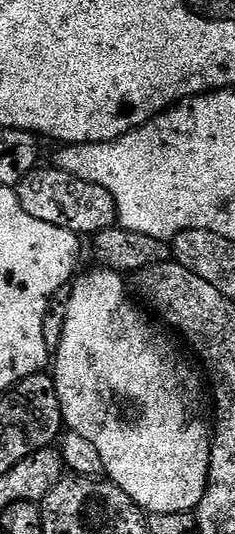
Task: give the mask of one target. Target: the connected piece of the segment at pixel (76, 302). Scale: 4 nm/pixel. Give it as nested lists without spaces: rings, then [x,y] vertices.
[[[95,268],[92,274],[74,279],[65,328],[54,351],[55,401],[62,425],[93,444],[98,465],[103,465],[104,472],[129,501],[147,510],[148,515],[186,514],[196,509],[207,488],[205,454],[195,447],[195,434],[187,419],[187,402],[175,387],[175,374],[169,363],[162,362],[151,350],[143,350],[139,354],[137,347],[127,346],[119,362],[111,366],[111,354],[107,351],[111,326],[139,326],[143,322],[142,316],[131,307],[123,282],[120,275],[106,268]]]

